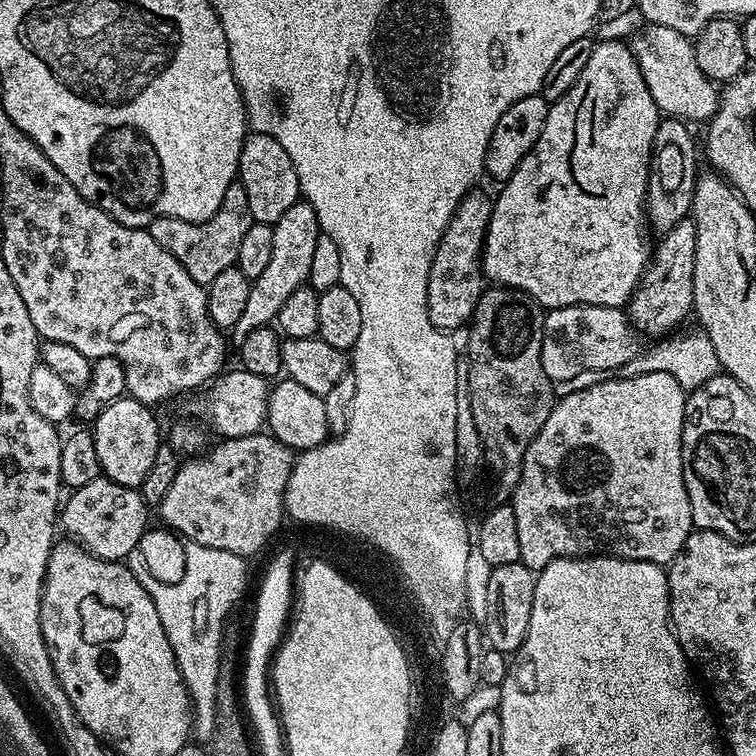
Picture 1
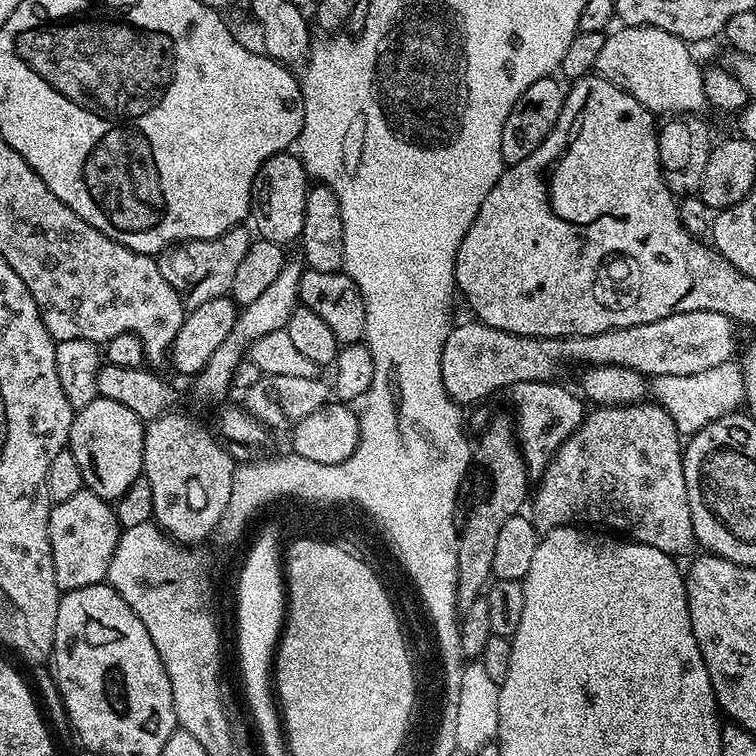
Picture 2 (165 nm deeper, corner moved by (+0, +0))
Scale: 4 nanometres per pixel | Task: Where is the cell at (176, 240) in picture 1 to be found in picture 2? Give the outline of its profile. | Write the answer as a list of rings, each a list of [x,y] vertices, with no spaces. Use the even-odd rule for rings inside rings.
[[[237,226],[224,232],[218,238],[209,240],[185,240],[169,247],[159,257],[158,263],[162,270],[162,278],[174,286],[180,295],[185,309],[191,310],[202,306],[202,302],[210,302],[210,298],[218,298],[231,293],[234,274],[242,262],[246,250],[252,245],[253,237],[248,236],[249,229]]]

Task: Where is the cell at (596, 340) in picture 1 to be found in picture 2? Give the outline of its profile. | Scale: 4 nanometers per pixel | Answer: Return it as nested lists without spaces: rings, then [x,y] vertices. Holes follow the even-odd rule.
[[[683,312],[670,314],[658,322],[646,322],[629,328],[603,332],[597,336],[515,336],[479,322],[460,324],[451,329],[442,350],[442,382],[446,394],[461,406],[484,400],[499,388],[511,389],[514,384],[527,380],[552,380],[563,364],[595,366],[613,364],[641,372],[646,378],[653,376],[681,376],[698,374],[698,370],[710,370],[710,366],[722,366],[737,355],[736,332],[733,321],[720,312]]]

